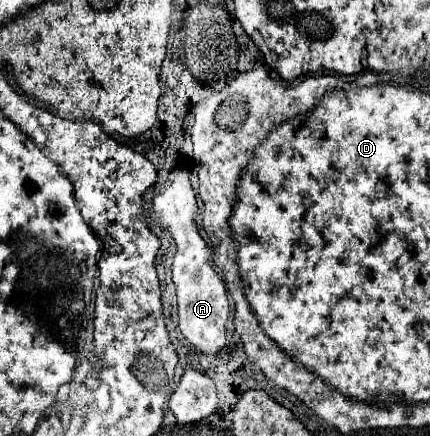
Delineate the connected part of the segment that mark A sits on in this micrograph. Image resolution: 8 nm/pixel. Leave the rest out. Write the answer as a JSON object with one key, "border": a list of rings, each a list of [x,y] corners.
{"border":[[[188,176],[172,182],[164,188],[154,200],[154,214],[158,222],[172,234],[176,242],[176,256],[172,264],[172,280],[176,284],[176,298],[178,298],[178,328],[188,344],[192,344],[202,354],[218,354],[220,348],[226,344],[226,320],[230,314],[228,292],[222,278],[212,272],[202,272],[202,264],[206,262],[206,242],[196,230],[194,216],[196,216],[196,196],[190,186]]]}

